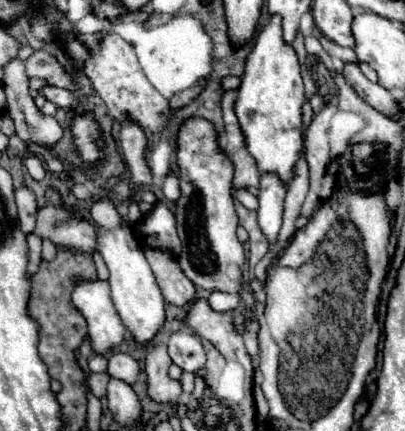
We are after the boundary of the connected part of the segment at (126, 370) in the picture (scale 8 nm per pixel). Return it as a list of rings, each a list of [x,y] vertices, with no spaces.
[[[113,354],[109,358],[109,370],[107,370],[113,378],[117,380],[123,380],[127,384],[135,384],[137,382],[137,376],[139,376],[139,364],[129,356],[129,354]]]

